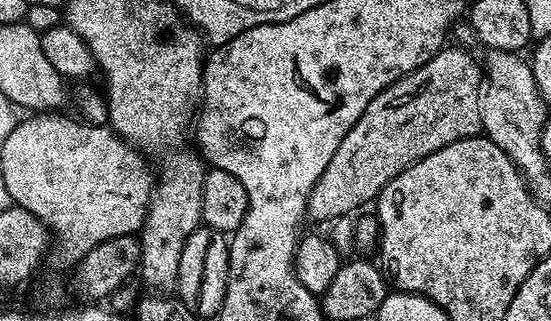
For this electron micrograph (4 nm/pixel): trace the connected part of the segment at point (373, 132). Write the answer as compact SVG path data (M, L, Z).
M452 45L445 46L418 70L403 75L366 105L366 113L342 137L338 153L330 157L326 173L310 193L307 218L324 223L327 219L340 219L368 202L369 206L387 183L394 181L398 173L406 173L422 157L430 157L430 153L438 153L438 149L454 141L479 136L481 94L481 60Z

